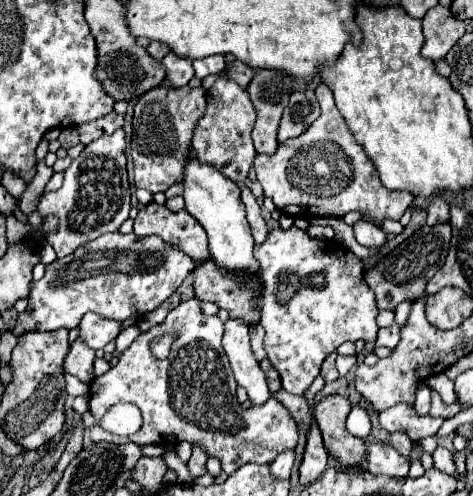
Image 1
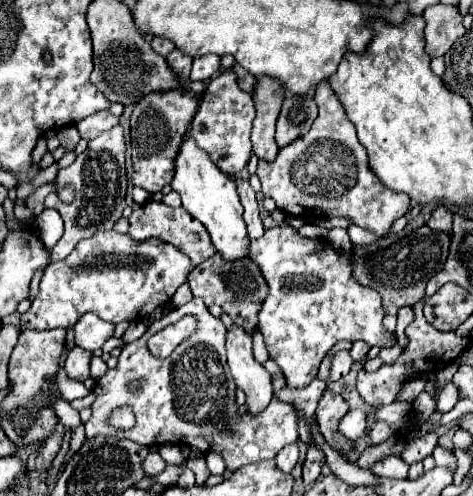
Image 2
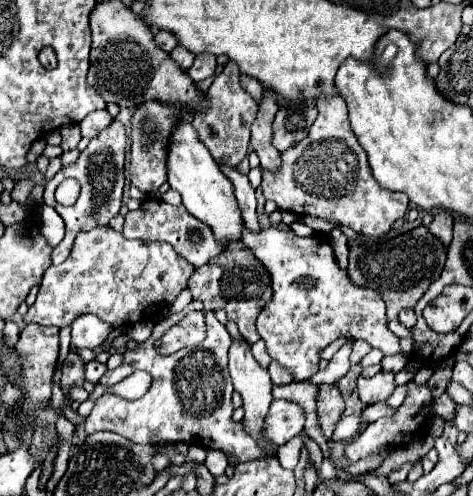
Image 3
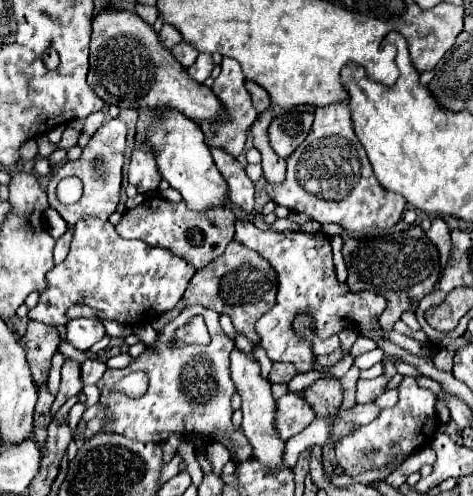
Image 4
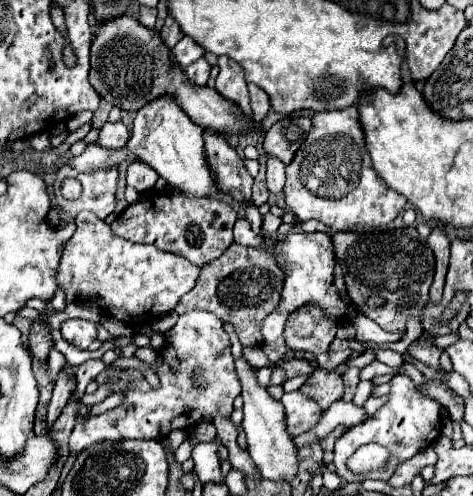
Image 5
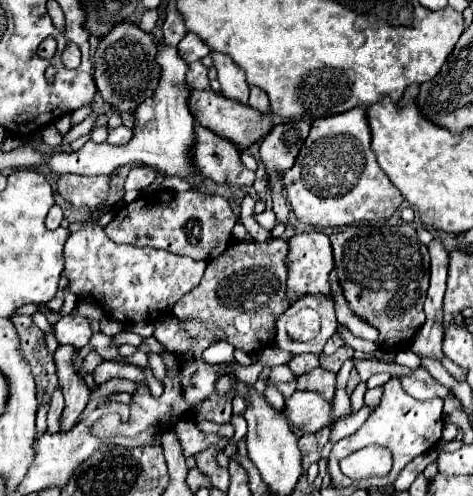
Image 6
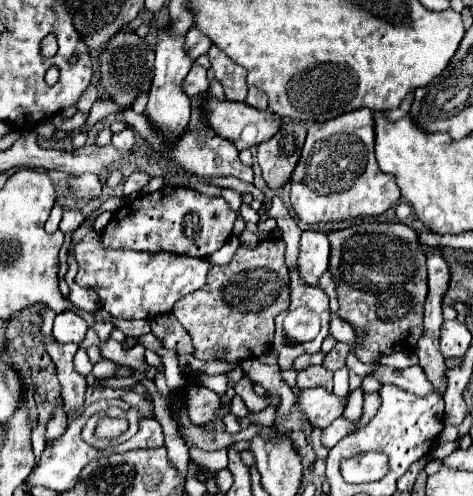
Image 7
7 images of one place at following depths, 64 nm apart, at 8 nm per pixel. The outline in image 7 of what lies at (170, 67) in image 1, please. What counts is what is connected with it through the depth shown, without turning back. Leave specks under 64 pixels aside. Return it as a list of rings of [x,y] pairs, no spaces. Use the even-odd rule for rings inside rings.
[[[190,28],[188,34],[186,34],[186,52],[190,54],[192,60],[196,60],[198,56],[206,54],[208,48],[212,46],[212,42],[198,32],[198,28]]]

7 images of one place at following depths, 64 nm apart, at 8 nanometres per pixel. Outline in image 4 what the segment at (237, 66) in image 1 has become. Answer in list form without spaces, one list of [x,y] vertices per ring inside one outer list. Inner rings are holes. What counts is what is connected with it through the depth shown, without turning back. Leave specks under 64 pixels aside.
[[[246,82],[246,90],[250,92],[250,96],[252,96],[252,102],[254,102],[254,108],[258,110],[258,114],[260,112],[264,112],[264,108],[270,108],[270,96],[268,96],[268,92],[264,90],[264,88],[260,88],[256,82]]]

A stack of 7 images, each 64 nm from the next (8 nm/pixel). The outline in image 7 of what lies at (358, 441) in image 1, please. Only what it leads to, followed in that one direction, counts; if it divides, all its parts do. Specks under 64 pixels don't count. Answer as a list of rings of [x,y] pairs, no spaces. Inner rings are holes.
[[[310,366],[306,370],[298,370],[296,376],[298,388],[316,388],[322,386],[326,390],[332,390],[332,372],[324,366]]]

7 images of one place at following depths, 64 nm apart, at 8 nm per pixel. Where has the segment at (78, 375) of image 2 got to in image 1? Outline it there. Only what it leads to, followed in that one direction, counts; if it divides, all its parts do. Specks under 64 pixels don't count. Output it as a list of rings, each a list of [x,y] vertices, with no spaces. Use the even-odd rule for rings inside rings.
[[[80,338],[70,346],[70,352],[64,360],[64,370],[82,382],[90,382],[94,378],[94,350],[88,348]]]

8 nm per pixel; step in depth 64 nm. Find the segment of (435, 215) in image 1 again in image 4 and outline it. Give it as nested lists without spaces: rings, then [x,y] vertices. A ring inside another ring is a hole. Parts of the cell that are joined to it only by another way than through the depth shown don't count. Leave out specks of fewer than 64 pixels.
[[[434,218],[432,228],[428,230],[426,236],[436,244],[438,252],[440,252],[440,264],[442,264],[440,276],[442,276],[442,272],[446,268],[446,262],[448,262],[448,256],[450,256],[450,228],[446,226],[446,222],[442,218]]]

